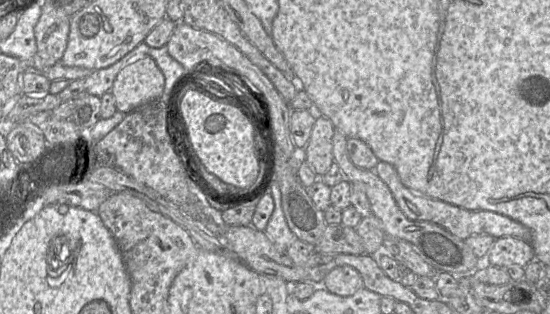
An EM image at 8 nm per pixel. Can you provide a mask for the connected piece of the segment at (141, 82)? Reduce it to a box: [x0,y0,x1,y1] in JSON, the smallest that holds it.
[110,57,165,111]

